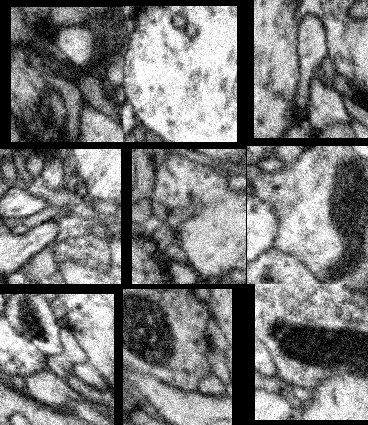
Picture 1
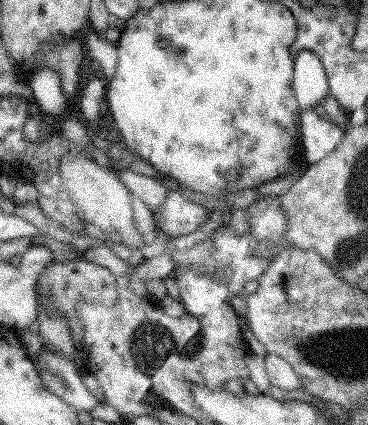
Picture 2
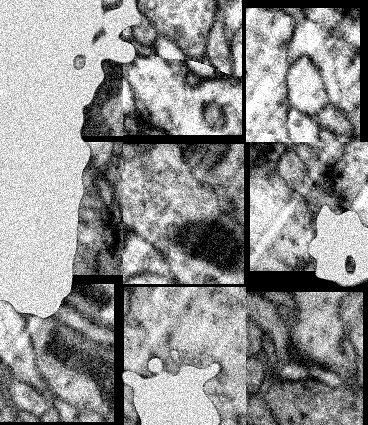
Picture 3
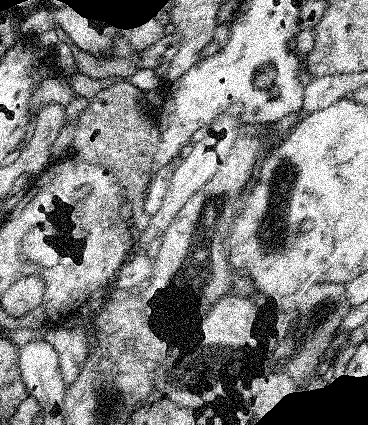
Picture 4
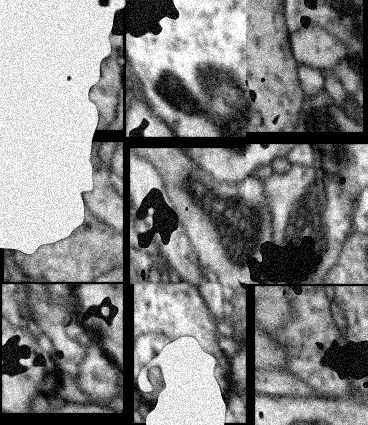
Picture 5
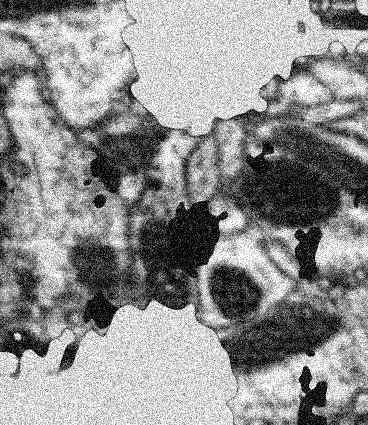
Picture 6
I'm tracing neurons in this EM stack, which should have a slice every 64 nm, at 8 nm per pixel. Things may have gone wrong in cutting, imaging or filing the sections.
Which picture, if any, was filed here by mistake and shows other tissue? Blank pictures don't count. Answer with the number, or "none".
6

